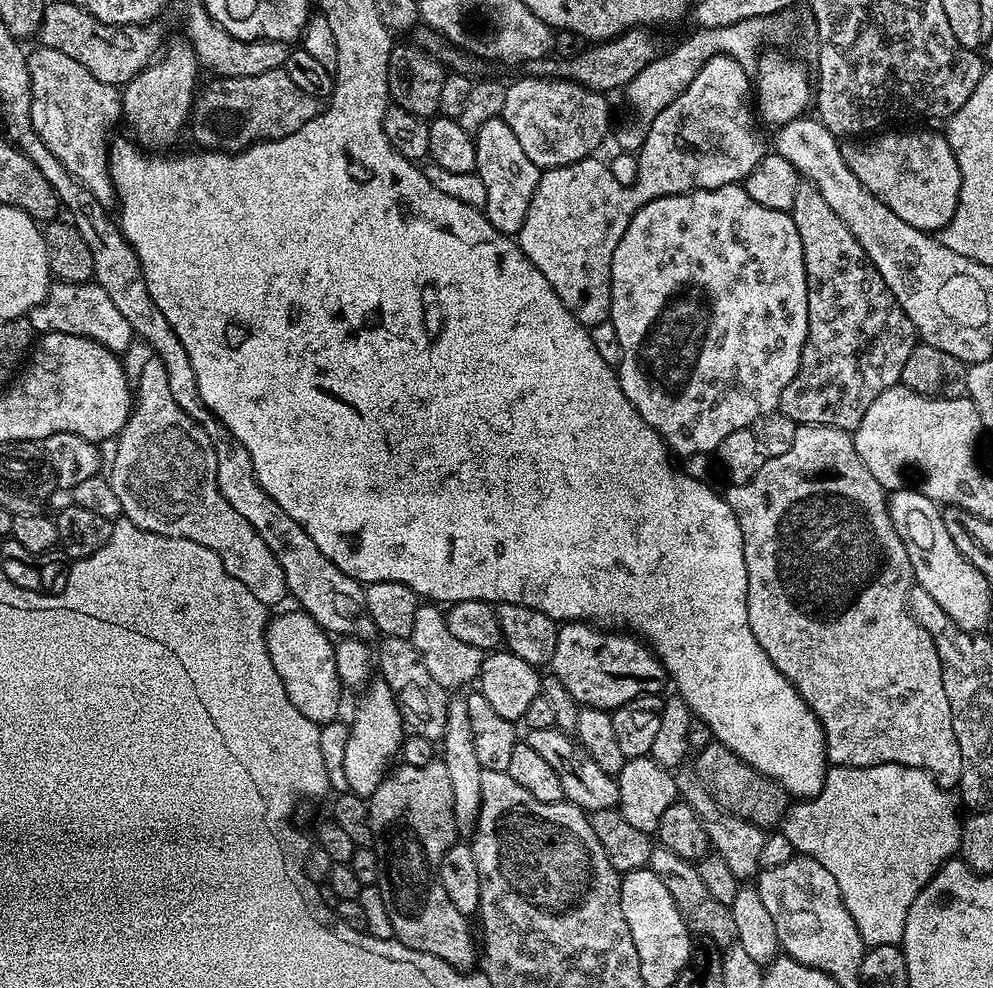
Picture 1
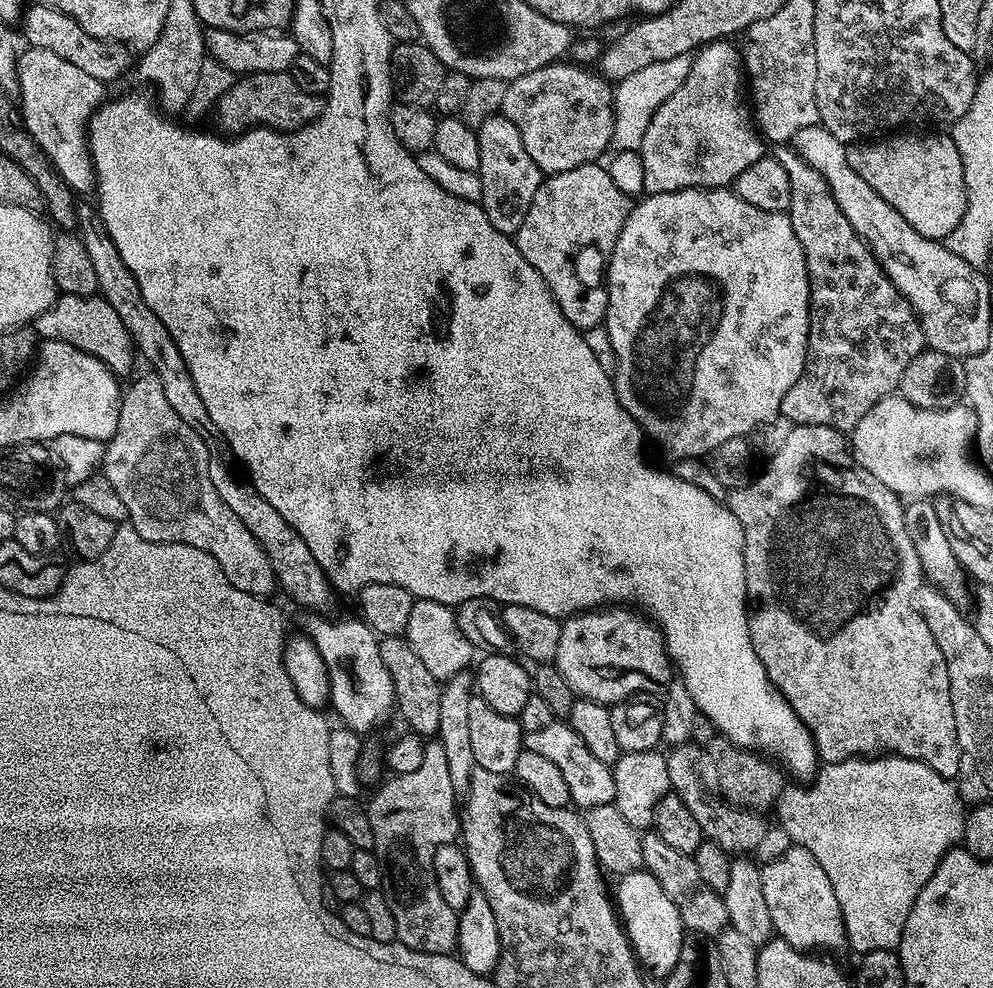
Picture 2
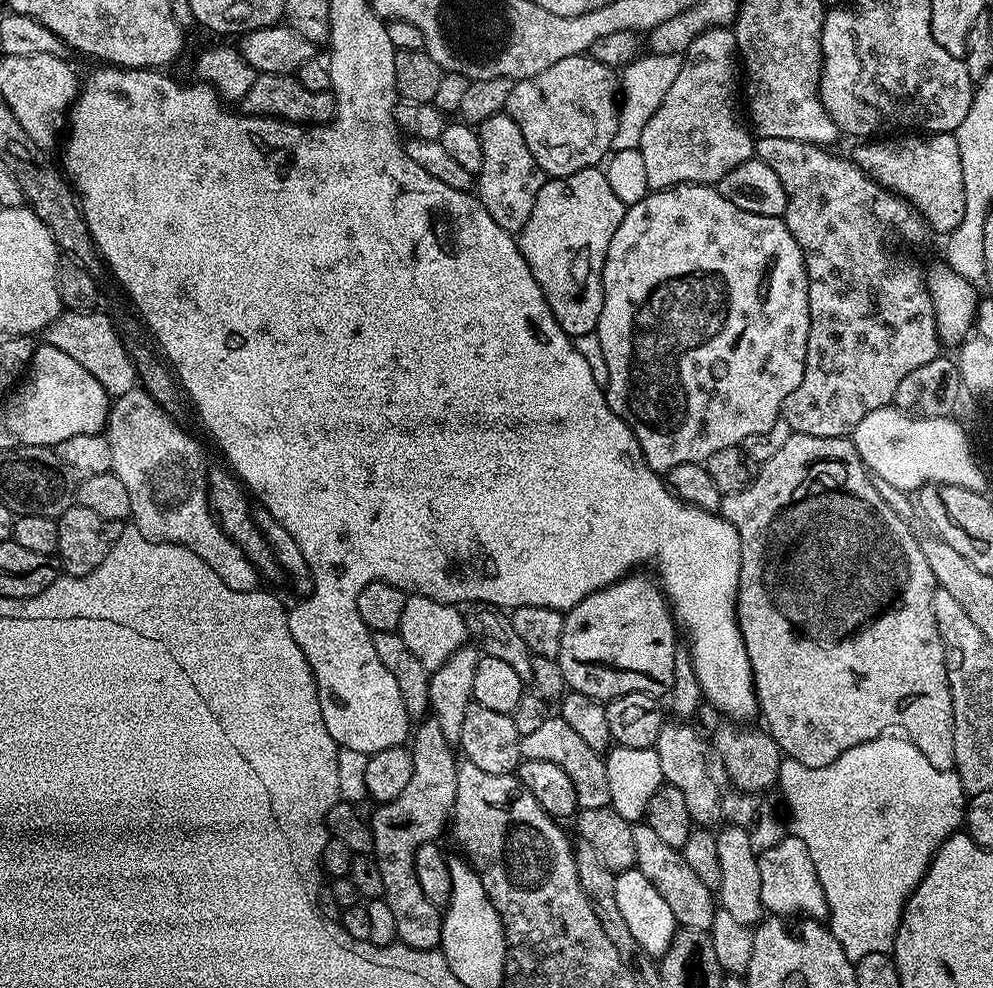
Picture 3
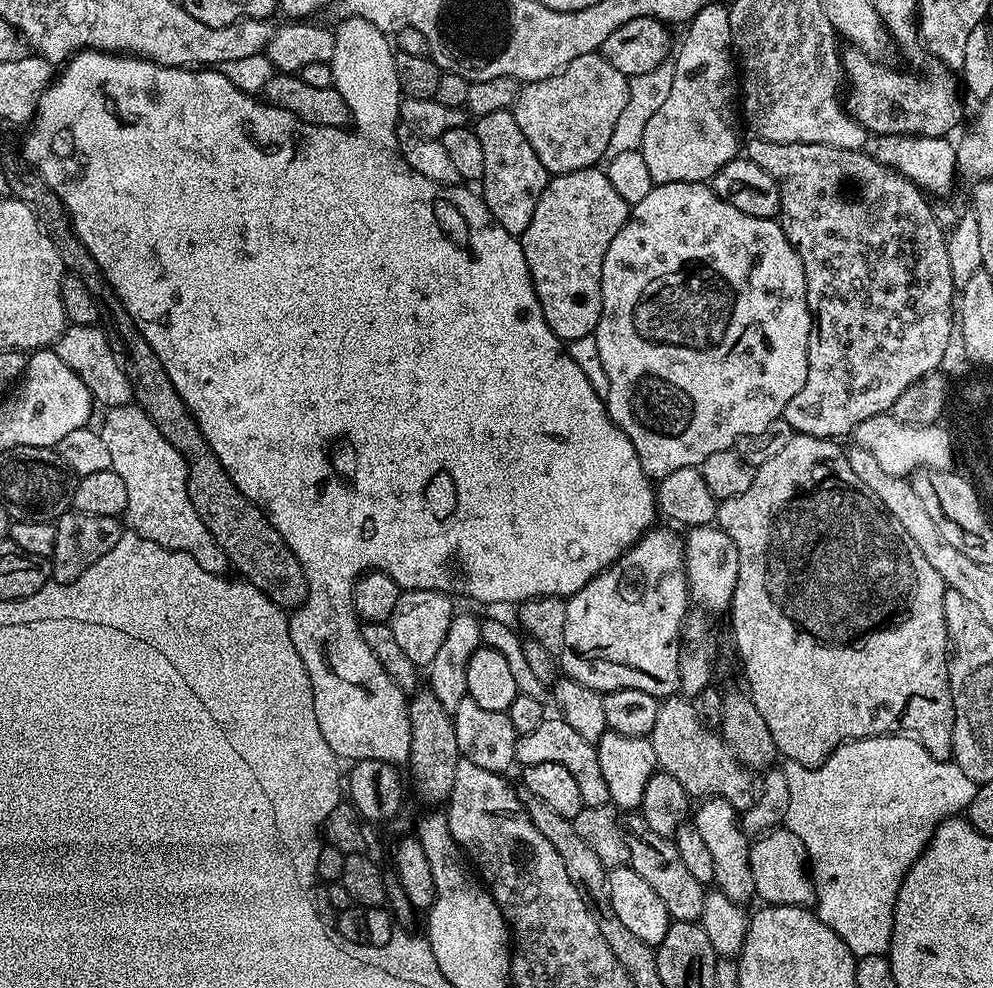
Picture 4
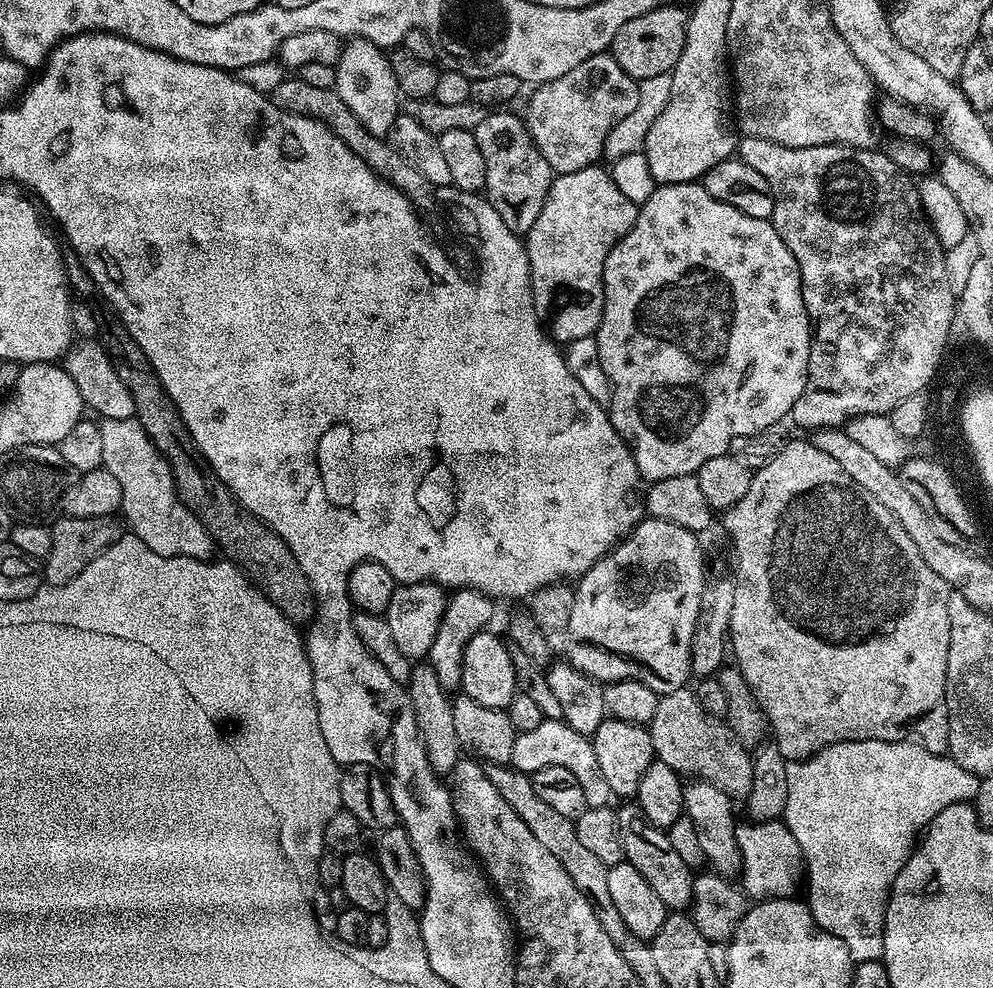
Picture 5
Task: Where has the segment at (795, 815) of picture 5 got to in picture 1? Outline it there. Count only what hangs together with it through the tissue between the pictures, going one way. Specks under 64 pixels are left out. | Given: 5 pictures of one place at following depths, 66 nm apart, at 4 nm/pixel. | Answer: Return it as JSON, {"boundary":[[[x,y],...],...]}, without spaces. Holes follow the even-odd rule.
{"boundary":[[[879,764],[869,768],[842,768],[832,766],[828,769],[828,777],[824,779],[824,785],[818,795],[812,796],[809,800],[797,799],[789,807],[788,812],[782,821],[782,831],[786,838],[790,838],[793,849],[801,856],[814,858],[814,862],[822,862],[830,874],[834,874],[834,882],[838,882],[838,890],[842,894],[842,902],[846,910],[850,910],[850,918],[854,918],[854,926],[858,928],[858,934],[862,936],[862,942],[868,948],[874,946],[890,946],[900,944],[906,930],[906,914],[910,914],[910,906],[914,906],[914,898],[922,894],[922,890],[932,881],[932,876],[938,869],[953,859],[960,851],[960,825],[962,815],[956,809],[957,801],[952,801],[953,793],[949,789],[938,786],[929,772],[921,768],[907,768],[901,764]]]}

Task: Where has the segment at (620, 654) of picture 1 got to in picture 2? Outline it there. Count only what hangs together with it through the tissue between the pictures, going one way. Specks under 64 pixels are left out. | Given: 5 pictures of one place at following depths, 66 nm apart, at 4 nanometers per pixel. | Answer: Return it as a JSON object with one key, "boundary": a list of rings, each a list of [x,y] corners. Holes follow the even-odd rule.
{"boundary":[[[605,606],[567,617],[560,626],[554,663],[579,699],[609,706],[631,696],[663,694],[674,679],[664,635],[647,615],[628,606]]]}

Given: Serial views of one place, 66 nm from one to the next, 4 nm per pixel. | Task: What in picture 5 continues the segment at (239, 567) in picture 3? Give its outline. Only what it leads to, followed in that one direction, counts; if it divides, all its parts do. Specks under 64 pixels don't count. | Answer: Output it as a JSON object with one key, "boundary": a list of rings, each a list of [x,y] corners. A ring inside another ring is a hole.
{"boundary":[[[135,418],[130,420],[104,420],[102,430],[102,456],[104,467],[118,478],[122,486],[122,516],[128,519],[131,535],[137,536],[154,554],[185,556],[195,560],[211,560],[214,556],[212,536],[198,522],[198,518],[180,500],[172,467],[168,459],[154,446]]]}

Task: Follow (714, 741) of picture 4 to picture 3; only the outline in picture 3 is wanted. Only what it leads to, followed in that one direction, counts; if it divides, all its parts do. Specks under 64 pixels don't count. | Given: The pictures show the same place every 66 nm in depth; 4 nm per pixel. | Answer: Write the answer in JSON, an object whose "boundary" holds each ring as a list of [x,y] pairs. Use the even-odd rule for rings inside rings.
{"boundary":[[[665,723],[654,747],[665,781],[682,790],[682,798],[686,798],[686,810],[690,810],[693,821],[700,826],[755,824],[757,815],[761,811],[760,804],[756,801],[759,799],[755,795],[733,790],[732,780],[726,774],[726,766],[712,747],[711,739],[701,735],[691,723],[676,723],[680,724]]]}

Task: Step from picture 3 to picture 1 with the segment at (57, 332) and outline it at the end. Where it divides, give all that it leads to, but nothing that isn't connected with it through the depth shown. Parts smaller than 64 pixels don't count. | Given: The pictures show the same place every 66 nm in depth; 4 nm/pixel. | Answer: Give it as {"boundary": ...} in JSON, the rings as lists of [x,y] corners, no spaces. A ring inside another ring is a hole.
{"boundary":[[[62,280],[53,283],[44,300],[28,311],[27,318],[33,333],[61,332],[88,336],[117,354],[123,354],[134,339],[132,327],[126,322],[126,318],[122,318],[122,314],[114,307],[114,302],[106,295],[106,290],[102,290],[102,286],[95,282]]]}

